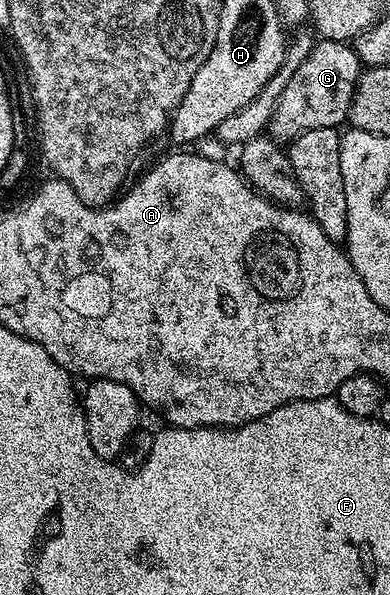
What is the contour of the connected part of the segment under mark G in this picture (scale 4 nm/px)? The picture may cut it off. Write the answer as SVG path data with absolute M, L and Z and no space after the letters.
M321 39L318 40L318 42L319 43L308 53L307 57L294 69L293 73L291 75L288 74L285 86L283 87L283 91L277 99L277 105L273 108L273 114L269 116L267 133L268 136L277 143L291 142L295 140L295 138L297 138L299 135L306 133L309 130L317 130L319 127L327 126L329 128L336 128L337 126L340 126L339 123L342 122L342 124L344 124L348 118L350 99L353 98L354 87L361 74L361 64L357 57L357 53L354 52L352 46L346 42L331 41L327 39Z

